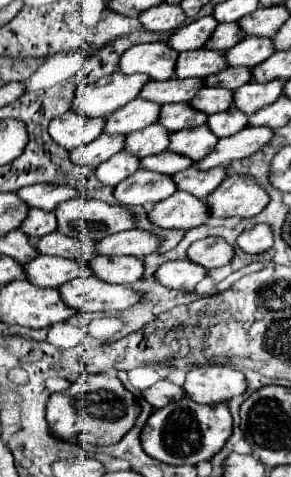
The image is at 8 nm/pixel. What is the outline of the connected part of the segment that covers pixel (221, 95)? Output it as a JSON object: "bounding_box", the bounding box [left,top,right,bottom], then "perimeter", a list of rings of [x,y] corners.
{"bounding_box":[190,88,234,114],"perimeter":[[[202,88],[202,92],[198,92],[198,96],[194,96],[194,100],[190,100],[190,106],[206,112],[206,114],[216,114],[216,112],[224,112],[232,106],[234,98],[232,92],[228,88]]]}

